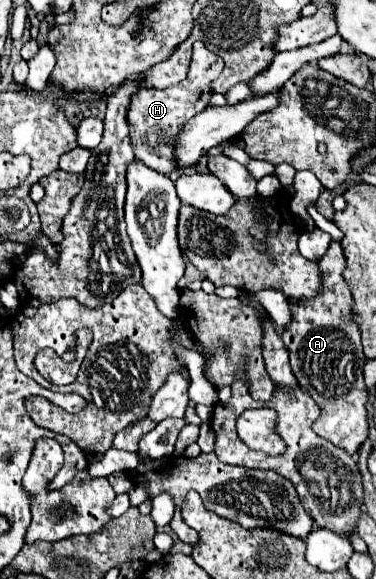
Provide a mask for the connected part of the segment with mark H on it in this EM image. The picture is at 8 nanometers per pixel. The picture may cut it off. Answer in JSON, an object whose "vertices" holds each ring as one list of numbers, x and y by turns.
{"vertices":[[195,42,189,76,183,82,169,86,165,90,139,88,133,94,131,106,127,112,127,120,129,120,129,136,131,136,135,160,147,164,149,168,153,168,161,174,167,174,173,180,177,176,181,176,179,164,175,164,175,160,171,160,171,136,175,136,175,132,179,132,179,128,183,128,183,124,189,118,193,118,195,114,199,114,207,108,207,102,213,96,211,84,215,78,219,78,219,74,223,72,223,66,225,64,223,64,221,56,213,54,203,42]]}

